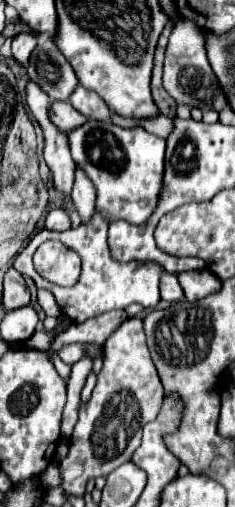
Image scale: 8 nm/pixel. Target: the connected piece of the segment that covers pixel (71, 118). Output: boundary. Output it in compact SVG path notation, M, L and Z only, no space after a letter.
M54 101L52 103L52 113L50 113L50 117L52 117L52 123L60 129L60 131L66 131L66 133L70 133L72 129L78 129L80 125L84 125L88 119L82 115L82 113L78 113L68 101Z

